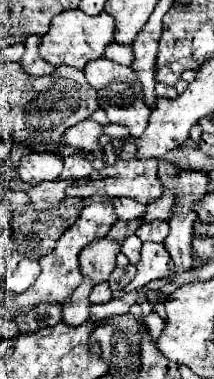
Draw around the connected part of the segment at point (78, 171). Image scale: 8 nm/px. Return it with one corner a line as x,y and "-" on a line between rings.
70,154
64,158
64,170
60,174
60,180
82,180
94,170
92,162
82,154

